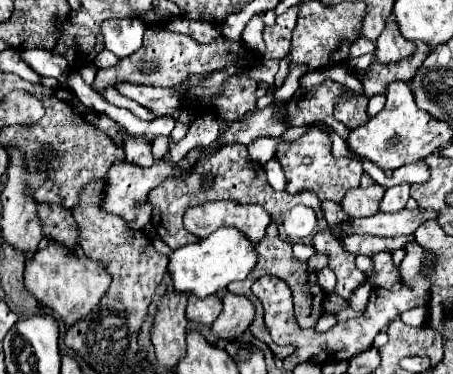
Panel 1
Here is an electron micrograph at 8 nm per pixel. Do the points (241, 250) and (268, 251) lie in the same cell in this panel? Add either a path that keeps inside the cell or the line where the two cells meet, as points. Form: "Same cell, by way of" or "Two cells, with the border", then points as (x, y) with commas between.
Two cells, with the border (227, 291), (227, 287), (232, 282), (244, 281), (252, 273), (252, 270), (255, 268), (255, 265), (258, 261), (258, 253), (255, 251), (256, 244)

